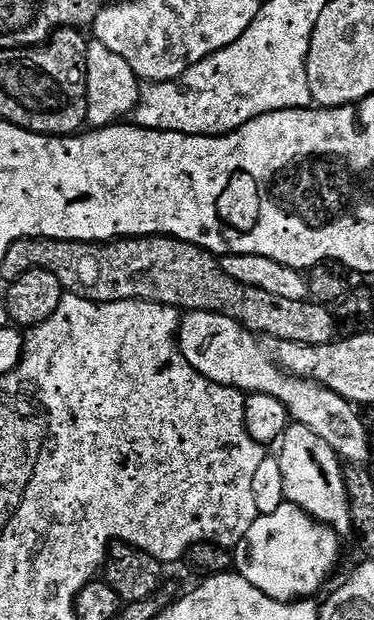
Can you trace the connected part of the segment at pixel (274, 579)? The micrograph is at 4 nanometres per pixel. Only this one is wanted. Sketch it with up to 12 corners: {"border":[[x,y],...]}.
{"border":[[285,501],[257,515],[234,570],[275,601],[313,599],[339,533]]}

